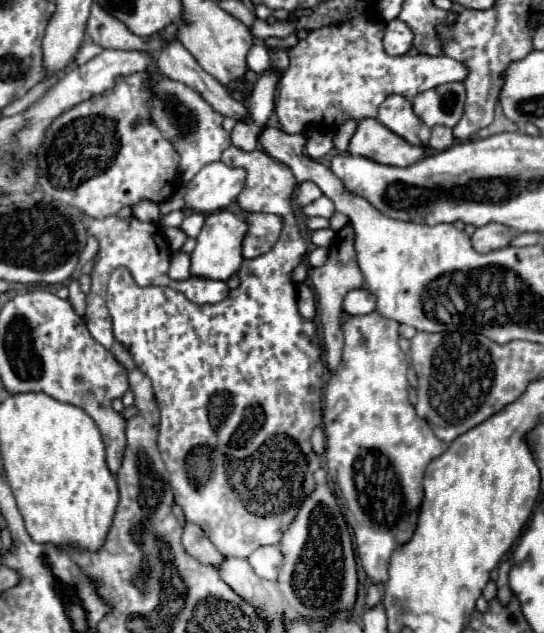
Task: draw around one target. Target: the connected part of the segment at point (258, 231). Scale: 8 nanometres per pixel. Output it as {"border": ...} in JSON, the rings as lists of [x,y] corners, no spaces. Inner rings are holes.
{"border":[[[248,213],[246,221],[248,221],[248,231],[242,241],[242,253],[244,257],[252,259],[274,247],[282,231],[282,219],[276,215]]]}

